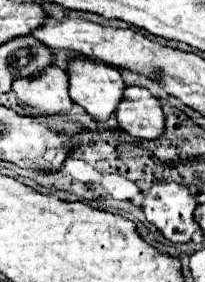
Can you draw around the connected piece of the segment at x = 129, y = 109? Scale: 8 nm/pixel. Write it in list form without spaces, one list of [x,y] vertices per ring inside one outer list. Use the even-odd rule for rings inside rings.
[[[128,86],[124,90],[124,98],[116,108],[116,118],[120,128],[134,138],[154,140],[166,130],[160,100],[142,86]]]

